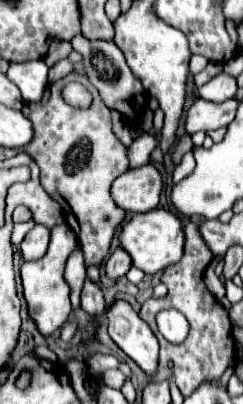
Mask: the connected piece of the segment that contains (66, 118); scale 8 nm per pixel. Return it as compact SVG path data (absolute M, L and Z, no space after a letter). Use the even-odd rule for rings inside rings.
M68 74L56 82L48 82L44 98L36 104L24 104L24 116L34 124L34 140L20 148L34 158L40 166L40 184L52 200L56 200L66 216L66 222L76 232L80 248L86 258L86 266L98 266L108 254L110 242L118 224L124 220L124 210L118 208L110 196L110 184L118 174L128 170L126 148L116 140L110 128L110 110L102 104L98 90L84 74ZM68 82L82 82L94 96L88 110L78 110L62 100L62 88ZM32 146L32 150L30 150Z

